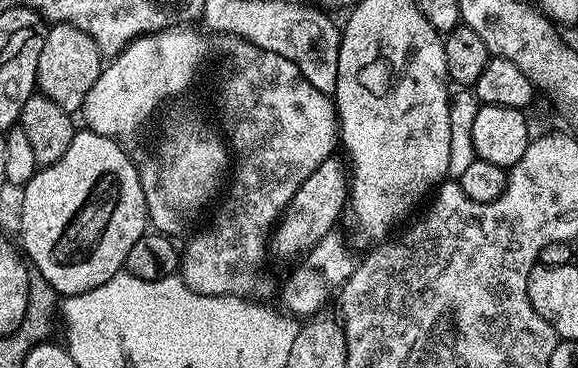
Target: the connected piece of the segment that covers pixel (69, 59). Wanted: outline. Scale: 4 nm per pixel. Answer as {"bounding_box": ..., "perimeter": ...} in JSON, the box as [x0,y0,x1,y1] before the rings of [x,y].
{"bounding_box":[37,23,105,113],"perimeter":[[[69,23],[48,26],[45,45],[37,61],[38,90],[45,97],[57,101],[61,109],[72,113],[83,110],[83,102],[105,66],[105,57],[97,49],[97,41],[89,34]]]}

